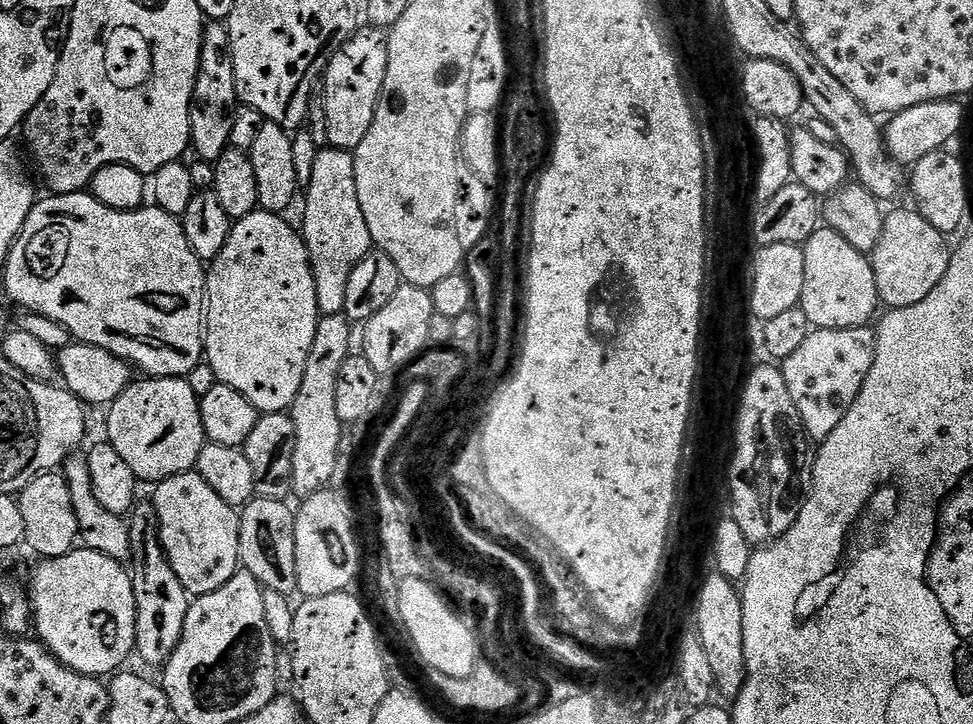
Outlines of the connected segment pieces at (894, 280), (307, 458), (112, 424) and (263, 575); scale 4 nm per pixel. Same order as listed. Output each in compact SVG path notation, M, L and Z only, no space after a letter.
M908 208L901 212L889 211L885 215L881 237L870 253L881 305L889 309L905 308L914 306L914 302L922 302L922 298L926 298L926 294L930 294L930 290L942 282L952 261L953 249L948 248L949 237L930 226L930 222L926 222L919 212Z
M321 315L316 326L316 337L308 355L308 361L302 374L302 386L290 409L294 426L294 447L290 465L292 488L300 498L313 496L315 492L327 489L331 480L337 479L336 463L338 446L344 433L336 409L336 383L342 366L348 360L352 344L352 328L347 316Z
M175 376L137 379L107 409L107 443L122 454L126 466L134 470L137 481L168 480L183 472L193 471L198 454L206 443L200 401L189 381Z
M264 496L253 498L243 505L240 522L240 562L243 571L254 574L260 587L291 597L298 589L298 570L294 558L294 526L296 513L293 505L283 504Z

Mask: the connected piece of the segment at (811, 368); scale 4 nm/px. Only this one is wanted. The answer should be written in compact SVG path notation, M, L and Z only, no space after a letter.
M871 327L818 328L809 331L806 342L782 361L786 390L798 406L803 431L815 442L822 442L846 418L858 398L876 353L876 334Z

